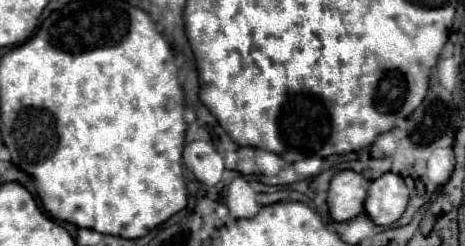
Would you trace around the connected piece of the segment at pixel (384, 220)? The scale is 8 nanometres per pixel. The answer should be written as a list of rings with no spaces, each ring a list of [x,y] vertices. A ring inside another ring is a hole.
[[[384,173],[368,187],[364,209],[376,225],[396,223],[408,205],[408,187],[396,173]]]

